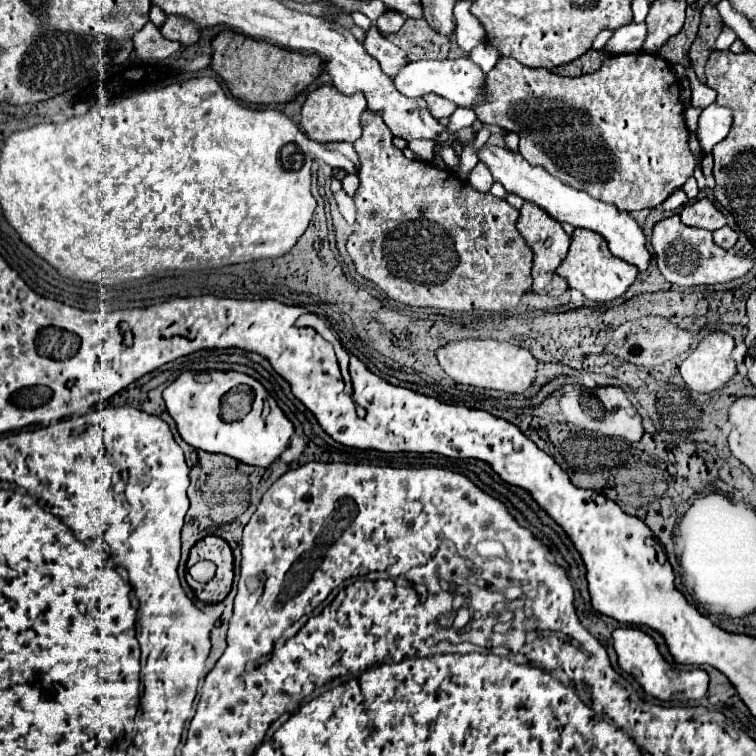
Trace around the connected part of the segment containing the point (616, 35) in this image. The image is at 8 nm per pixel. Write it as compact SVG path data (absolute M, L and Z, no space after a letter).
M645 22L641 24L627 24L619 30L613 32L609 38L607 46L603 46L603 52L615 56L615 54L629 54L629 52L639 52L643 46L643 40L647 36L647 26Z

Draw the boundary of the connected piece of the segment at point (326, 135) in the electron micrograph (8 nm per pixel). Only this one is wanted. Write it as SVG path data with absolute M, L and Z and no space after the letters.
M321 86L315 92L311 92L301 108L301 126L307 132L307 136L315 142L327 144L327 142L355 142L361 136L361 124L359 118L365 110L367 102L361 92L353 96L345 96L333 86Z

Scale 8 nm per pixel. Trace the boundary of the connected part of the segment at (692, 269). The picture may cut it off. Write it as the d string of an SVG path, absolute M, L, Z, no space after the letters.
M673 214L671 218L665 218L663 222L655 224L651 244L657 254L657 264L661 274L667 282L679 284L679 286L697 286L697 284L725 284L737 278L747 276L747 272L755 266L753 260L731 254L729 250L719 248L709 230L701 228L689 228L681 224L679 216Z

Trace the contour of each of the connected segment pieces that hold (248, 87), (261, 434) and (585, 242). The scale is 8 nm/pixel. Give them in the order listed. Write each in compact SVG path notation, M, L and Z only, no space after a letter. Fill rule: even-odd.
M225 30L213 40L211 68L225 80L229 92L245 102L255 104L287 104L297 98L323 72L323 60L317 54L299 54L263 40Z
M213 370L213 372L209 372L207 384L197 382L197 378L191 372L185 372L171 386L165 388L163 400L167 404L169 416L177 424L179 436L189 446L209 452L209 454L225 454L225 456L231 456L249 466L267 468L269 464L273 464L279 458L279 454L289 446L289 438L293 434L293 424L285 418L285 414L281 412L277 402L271 398L267 402L265 388L257 380L253 380L251 376L241 374L241 372L219 372L219 370L215 372ZM241 384L245 384L253 390L253 394L255 394L253 408L239 422L231 422L231 424L223 422L219 418L219 402L225 396L225 392L229 392L231 388L241 386ZM267 404L269 404L269 414L267 414Z
M577 228L575 236L571 240L569 254L563 260L563 264L559 266L557 274L569 282L569 288L575 288L575 290L583 292L589 300L611 302L615 298L621 298L629 290L629 286L635 282L639 270L637 270L637 266L631 266L631 264L623 262L621 258L613 256L609 252L603 236L599 236L591 230Z

